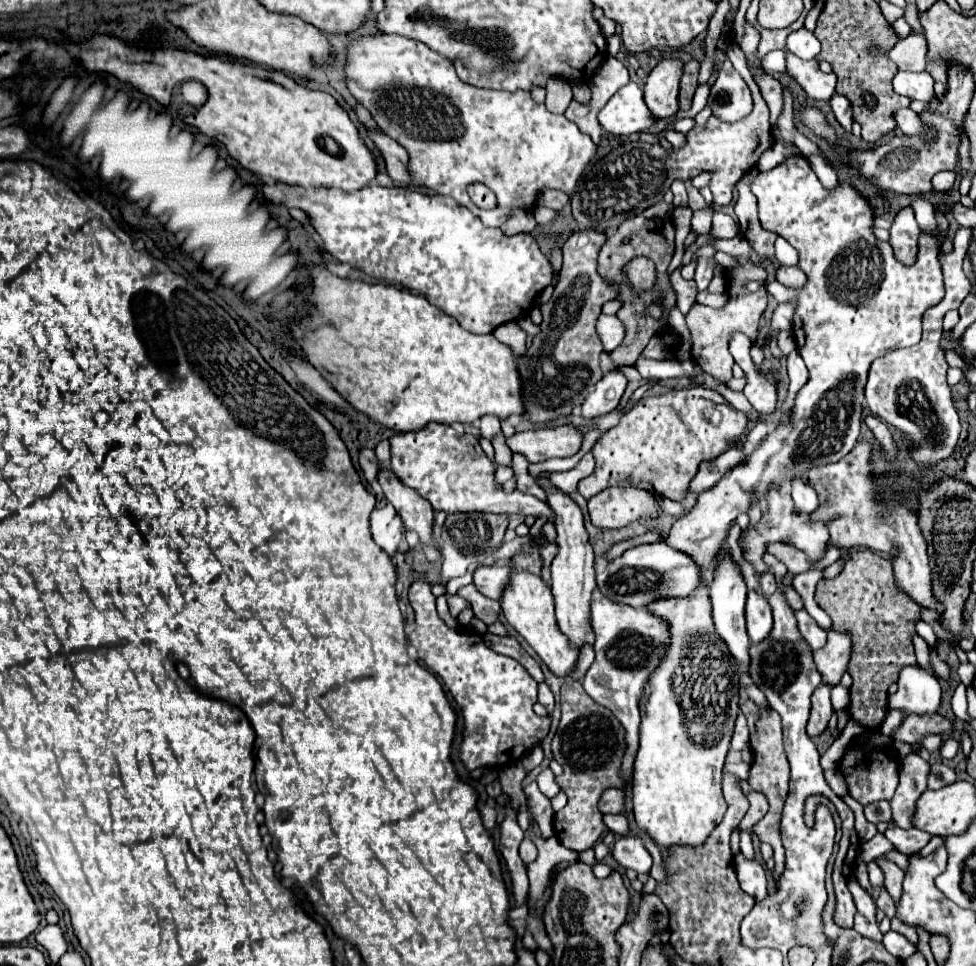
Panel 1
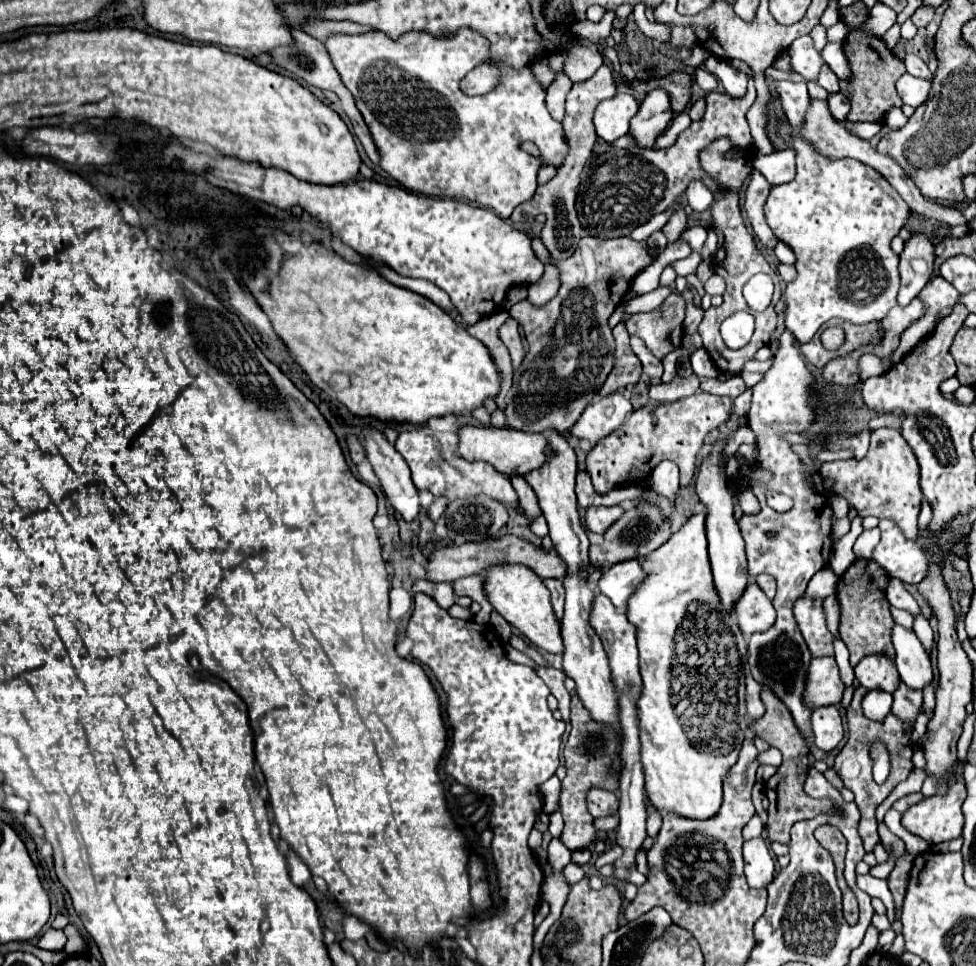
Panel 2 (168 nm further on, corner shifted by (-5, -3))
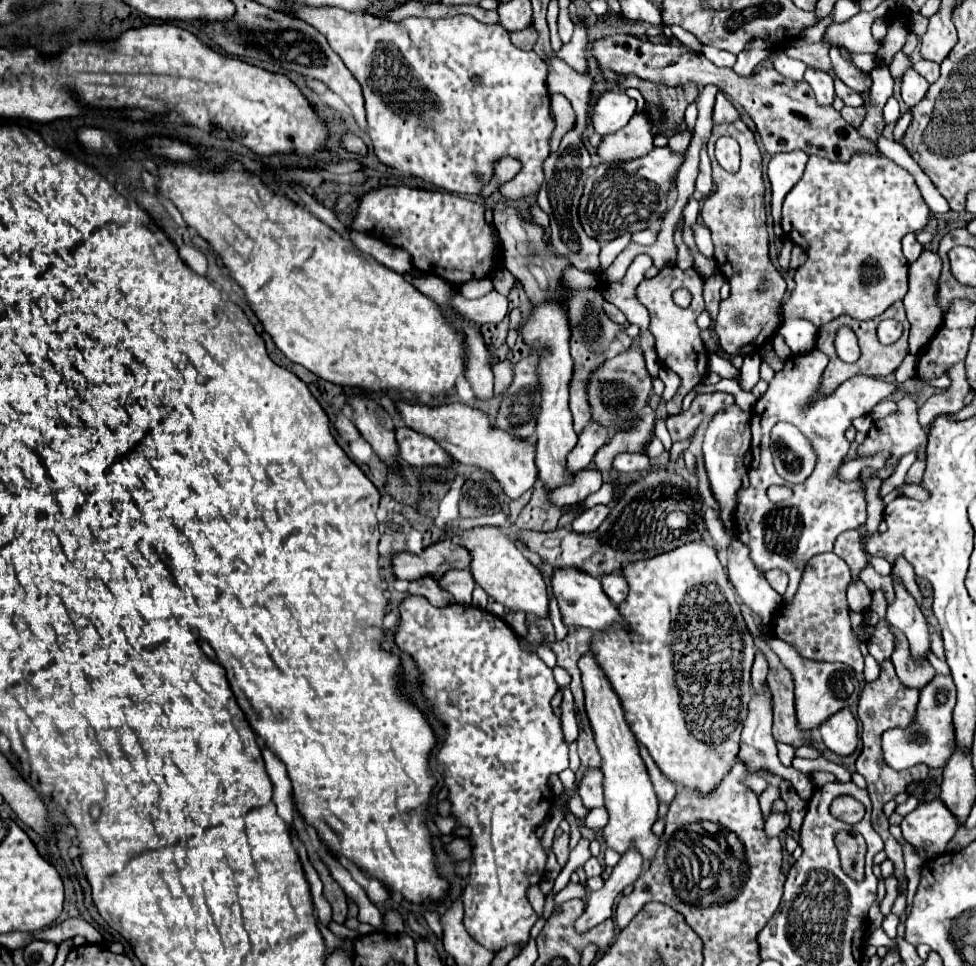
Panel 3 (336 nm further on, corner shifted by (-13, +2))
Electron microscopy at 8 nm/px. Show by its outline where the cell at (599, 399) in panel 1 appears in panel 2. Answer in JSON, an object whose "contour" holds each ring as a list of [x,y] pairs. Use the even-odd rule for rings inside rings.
{"contour":[[[622,391],[604,395],[598,403],[586,407],[586,411],[580,415],[570,433],[578,439],[588,439],[592,445],[596,445],[602,437],[618,429],[626,421],[630,411],[632,405]]]}

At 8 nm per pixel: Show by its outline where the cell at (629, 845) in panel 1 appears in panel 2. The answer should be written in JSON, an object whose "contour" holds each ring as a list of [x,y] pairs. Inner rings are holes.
{"contour":[[[614,845],[612,849],[608,849],[606,853],[602,853],[602,855],[596,859],[596,867],[600,869],[600,867],[606,865],[606,863],[614,863],[614,861],[618,861],[622,855],[624,855],[624,849],[622,849],[620,845]]]}

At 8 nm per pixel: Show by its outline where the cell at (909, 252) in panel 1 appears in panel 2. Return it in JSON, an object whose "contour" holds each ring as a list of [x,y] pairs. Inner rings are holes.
{"contour":[[[912,233],[900,253],[902,287],[898,293],[898,305],[908,305],[930,281],[934,259],[934,243],[924,233]]]}

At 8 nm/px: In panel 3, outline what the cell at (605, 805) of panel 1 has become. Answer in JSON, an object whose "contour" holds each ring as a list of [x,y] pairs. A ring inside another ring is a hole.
{"contour":[[[588,768],[578,784],[580,800],[588,810],[604,806],[604,786],[602,786],[602,772],[600,768]]]}

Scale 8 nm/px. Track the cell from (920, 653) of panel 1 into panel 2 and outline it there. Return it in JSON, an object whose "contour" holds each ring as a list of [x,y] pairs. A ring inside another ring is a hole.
{"contour":[[[890,606],[891,615],[896,624],[907,629],[913,629],[914,617],[906,610]]]}

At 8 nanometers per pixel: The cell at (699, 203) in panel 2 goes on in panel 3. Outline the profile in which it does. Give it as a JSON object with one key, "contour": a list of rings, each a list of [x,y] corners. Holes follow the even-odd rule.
{"contour":[[[706,146],[700,150],[700,174],[696,180],[696,190],[708,196],[712,192],[712,170],[710,170],[710,158],[706,152]]]}

